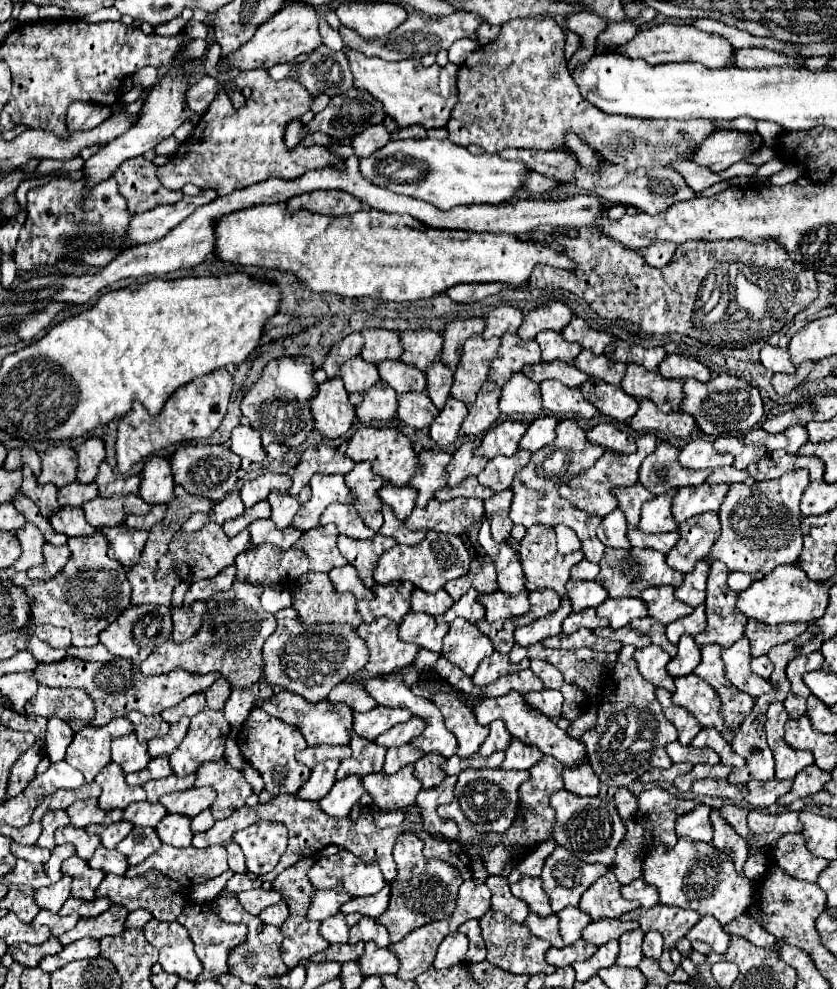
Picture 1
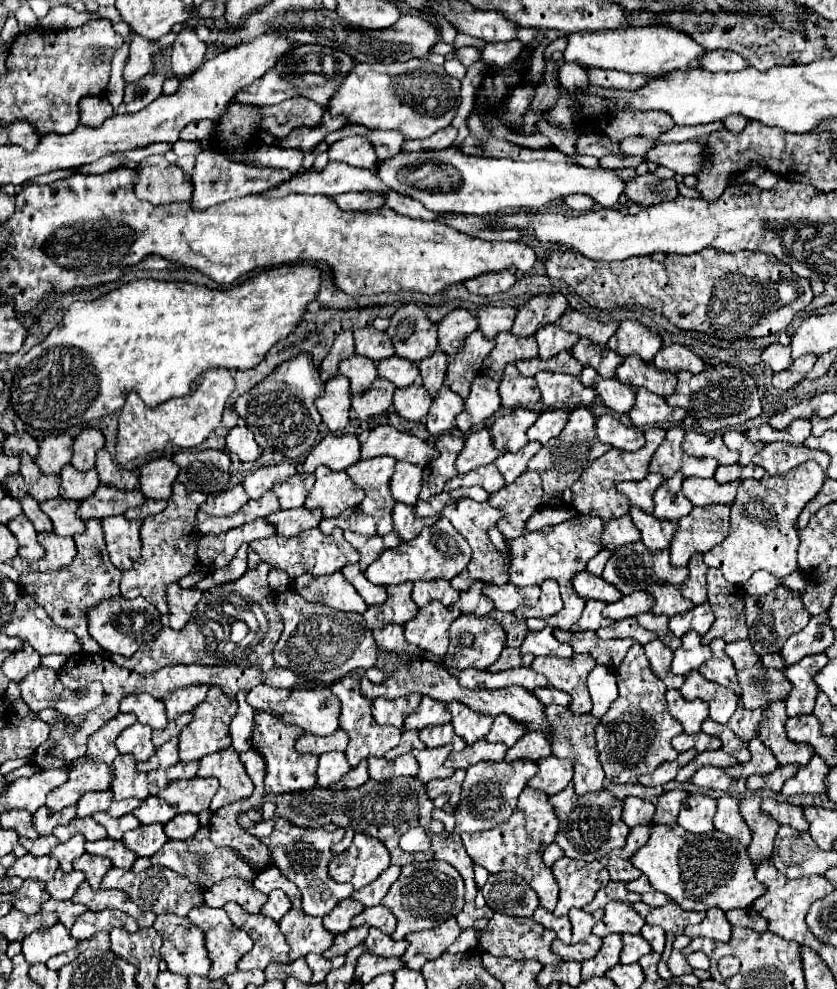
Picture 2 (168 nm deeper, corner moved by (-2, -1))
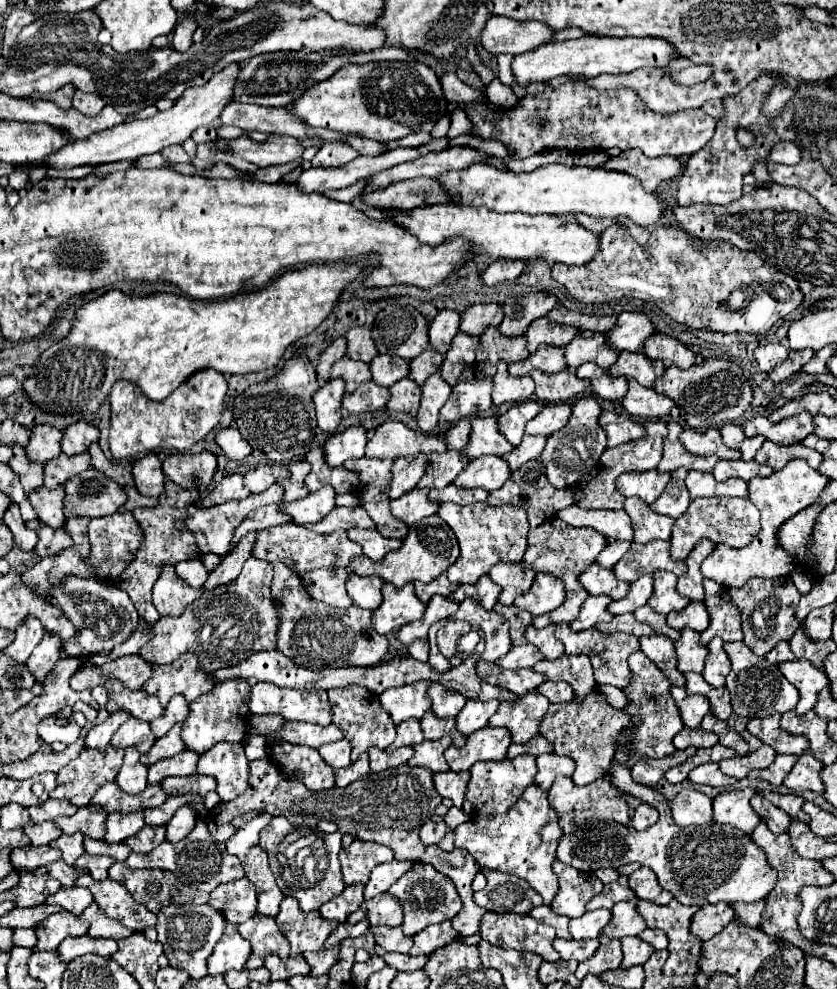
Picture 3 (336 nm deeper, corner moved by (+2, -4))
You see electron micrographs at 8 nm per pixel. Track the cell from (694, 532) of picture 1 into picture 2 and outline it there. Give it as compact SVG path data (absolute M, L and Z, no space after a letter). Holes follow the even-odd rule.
M713 504L693 508L679 520L679 528L671 542L671 564L687 566L693 554L707 552L727 538L729 532L729 506Z

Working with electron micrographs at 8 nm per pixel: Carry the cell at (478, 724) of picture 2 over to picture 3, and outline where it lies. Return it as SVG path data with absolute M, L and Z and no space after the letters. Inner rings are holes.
M467 701L467 705L461 709L457 719L457 729L465 737L473 731L479 731L489 725L491 715L497 711L501 701Z

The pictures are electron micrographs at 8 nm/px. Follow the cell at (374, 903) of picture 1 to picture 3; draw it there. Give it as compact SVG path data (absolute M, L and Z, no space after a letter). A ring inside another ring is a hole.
M391 861L391 863L383 863L383 865L377 865L373 871L371 871L371 879L369 883L365 885L365 897L371 899L379 893L385 893L403 873L407 873L407 869L411 869L411 861Z

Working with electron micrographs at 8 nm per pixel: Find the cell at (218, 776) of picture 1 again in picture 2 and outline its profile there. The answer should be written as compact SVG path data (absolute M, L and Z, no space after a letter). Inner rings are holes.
M233 748L219 750L211 756L205 756L201 760L197 776L199 778L211 778L213 776L221 782L221 788L211 802L211 812L219 810L225 804L249 798L253 794L253 782L247 776L247 772L245 772L243 764L239 762L239 756Z

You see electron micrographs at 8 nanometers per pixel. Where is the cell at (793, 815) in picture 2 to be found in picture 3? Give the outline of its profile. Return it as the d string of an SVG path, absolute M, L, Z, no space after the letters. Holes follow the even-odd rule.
M767 791L767 793L763 793L763 797L769 799L773 805L777 805L779 809L783 809L785 813L789 813L793 819L799 819L799 821L805 821L805 823L809 821L807 813L801 809L801 805L805 801L801 795L797 795L797 793L783 795L783 793L775 793L775 791Z

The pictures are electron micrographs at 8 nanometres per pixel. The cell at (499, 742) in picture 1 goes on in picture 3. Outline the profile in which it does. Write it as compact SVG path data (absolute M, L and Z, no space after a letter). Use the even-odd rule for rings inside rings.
M531 691L515 701L503 701L497 713L491 717L491 725L509 729L515 743L525 743L539 733L539 721L545 717L547 707L547 697Z

